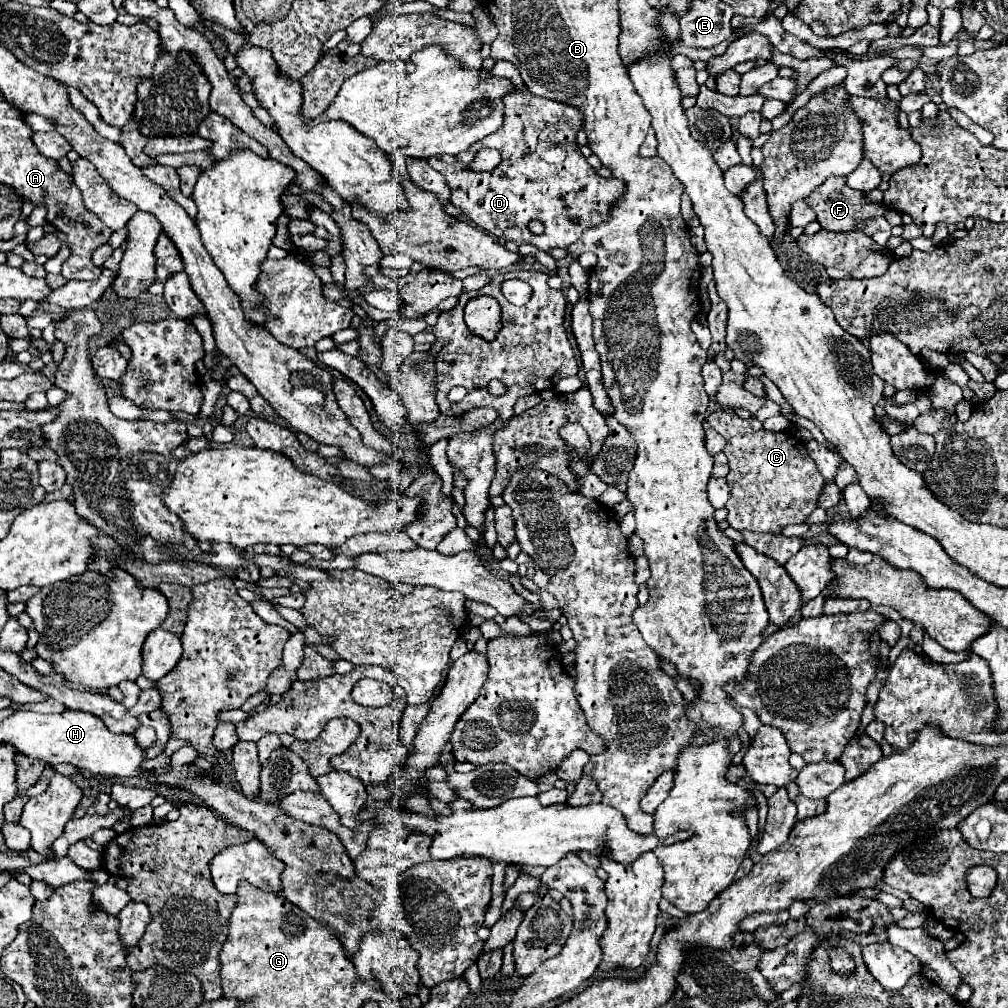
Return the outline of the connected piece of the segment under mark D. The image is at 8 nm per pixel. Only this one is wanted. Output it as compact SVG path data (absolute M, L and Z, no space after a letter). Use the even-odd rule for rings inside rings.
M527 87L517 91L513 89L503 97L505 103L505 121L503 125L487 135L487 139L481 139L479 143L471 145L467 151L455 155L455 157L431 157L427 163L437 169L439 173L445 175L447 185L451 187L451 203L463 211L463 215L473 221L477 227L485 229L487 233L495 237L503 237L505 241L513 241L517 245L529 243L535 245L541 251L547 251L551 247L567 247L575 243L581 237L581 231L587 227L601 223L603 219L609 219L609 207L623 195L623 181L619 179L603 179L583 157L575 143L575 135L581 129L581 111L577 107L571 107L567 103L535 97ZM481 147L495 147L503 151L503 163L491 171L491 173L471 173L467 171L467 165L475 157L475 153ZM577 217L579 221L573 223L571 219ZM529 221L541 221L543 223L543 233L533 235L527 231Z

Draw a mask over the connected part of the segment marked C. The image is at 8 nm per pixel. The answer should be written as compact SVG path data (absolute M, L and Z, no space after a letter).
M715 411L707 417L707 423L727 441L723 451L731 467L727 475L731 497L725 509L729 511L727 521L735 531L781 533L783 525L803 523L811 515L827 479L817 471L797 437L789 431L753 431L745 419L731 411Z

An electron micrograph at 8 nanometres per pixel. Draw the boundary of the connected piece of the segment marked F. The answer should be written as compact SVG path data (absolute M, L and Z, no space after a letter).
M847 177L827 179L827 183L821 183L809 197L805 197L805 201L815 211L817 221L825 231L855 231L859 221L867 221L887 213L887 207L883 203L871 203L865 199L863 191L851 189L847 185Z

